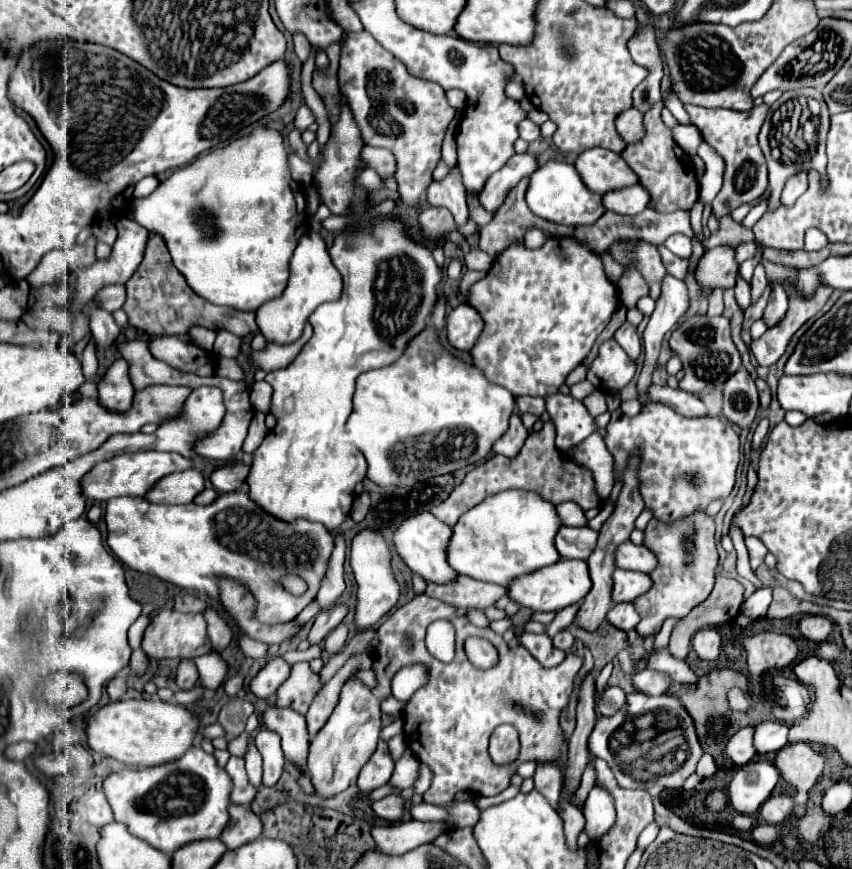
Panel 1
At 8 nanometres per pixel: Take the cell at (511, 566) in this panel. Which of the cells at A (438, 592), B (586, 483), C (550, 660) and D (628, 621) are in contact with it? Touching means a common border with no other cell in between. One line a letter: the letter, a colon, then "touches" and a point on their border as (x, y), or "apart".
A: touches (481, 580)
B: touches (502, 491)
C: apart
D: apart

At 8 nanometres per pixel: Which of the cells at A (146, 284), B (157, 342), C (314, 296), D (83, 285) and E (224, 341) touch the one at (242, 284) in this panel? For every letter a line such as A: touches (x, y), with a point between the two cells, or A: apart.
A: touches (189, 285)
B: apart
C: touches (289, 272)
D: touches (138, 223)
E: apart

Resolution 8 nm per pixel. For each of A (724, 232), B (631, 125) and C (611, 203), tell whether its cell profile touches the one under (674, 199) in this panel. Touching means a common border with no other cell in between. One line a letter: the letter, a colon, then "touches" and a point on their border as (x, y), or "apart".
A: apart
B: touches (645, 133)
C: touches (647, 192)

